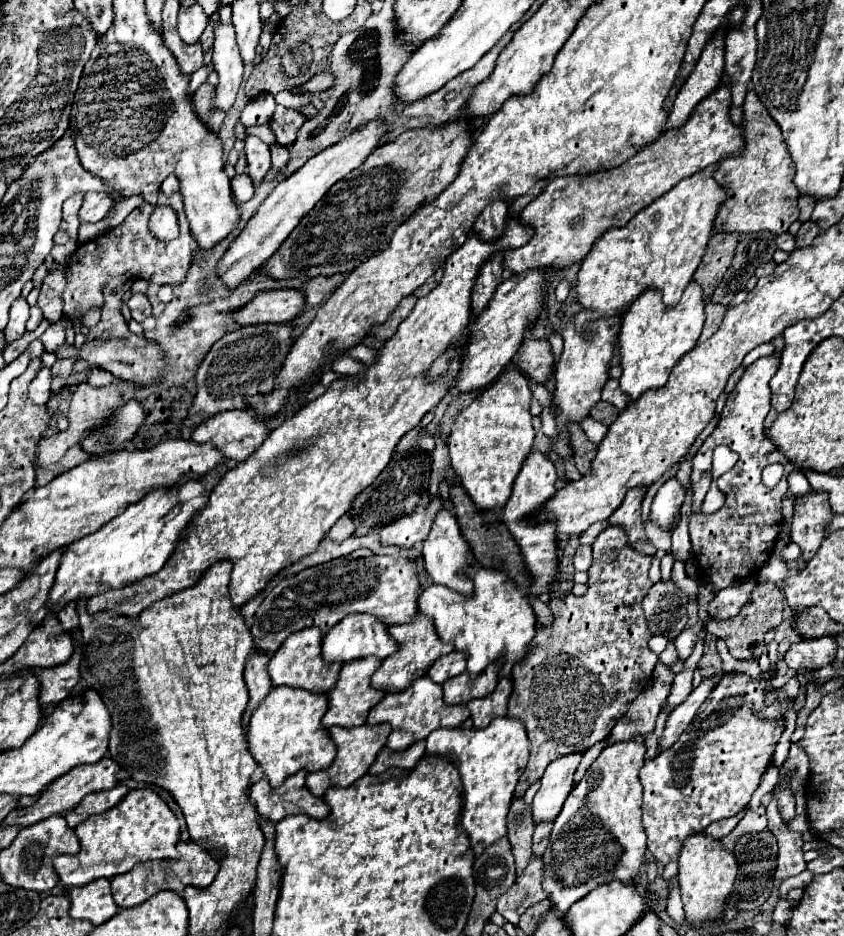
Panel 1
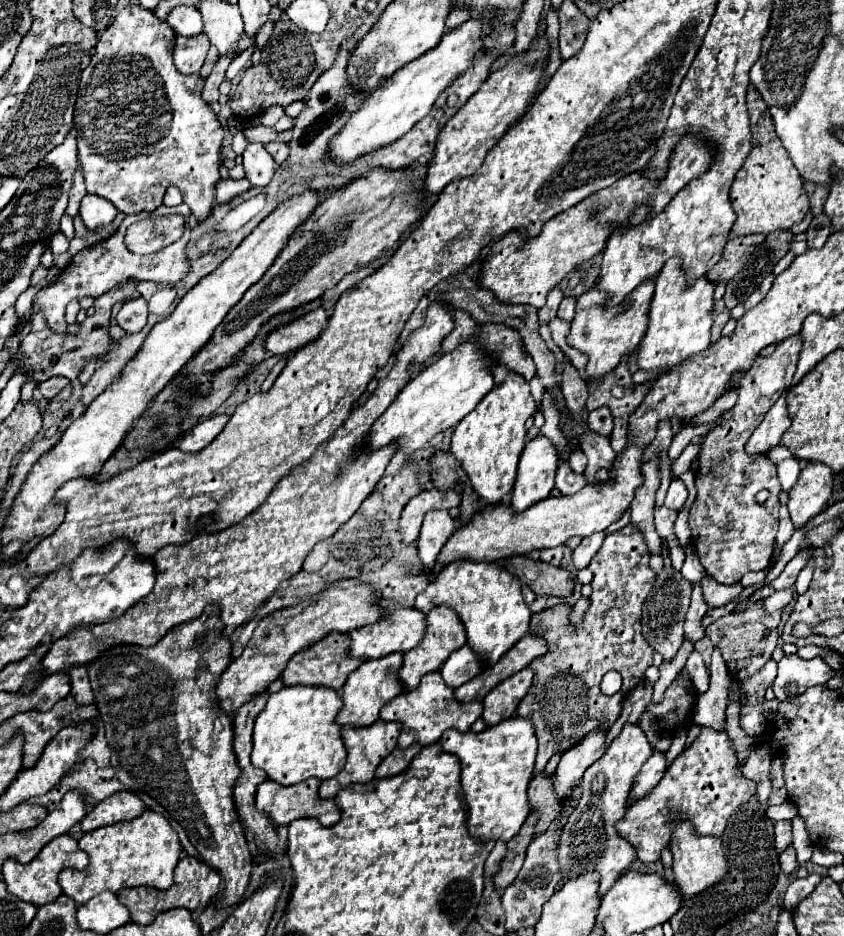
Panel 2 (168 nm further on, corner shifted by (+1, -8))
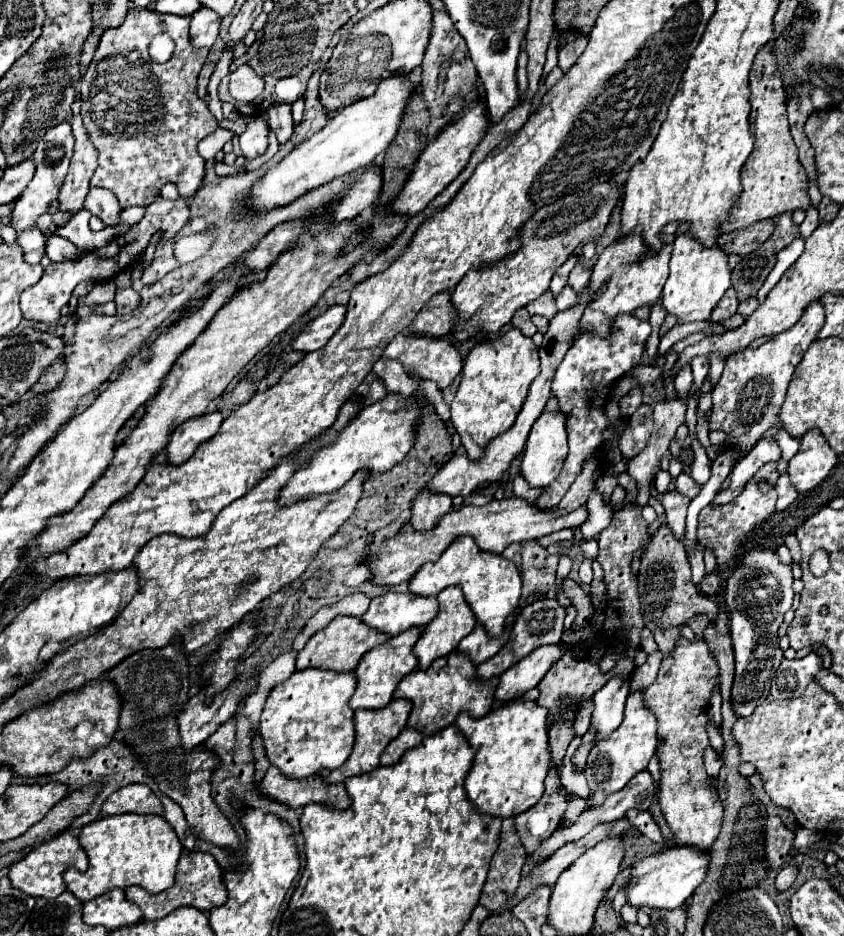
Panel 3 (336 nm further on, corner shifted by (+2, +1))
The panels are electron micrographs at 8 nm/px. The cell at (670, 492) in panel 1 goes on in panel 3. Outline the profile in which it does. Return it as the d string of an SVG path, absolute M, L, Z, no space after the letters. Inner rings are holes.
M683 472L683 474L677 478L677 492L681 492L683 496L695 498L695 496L699 494L699 490L701 490L701 486L697 486L697 482L695 482L687 472Z

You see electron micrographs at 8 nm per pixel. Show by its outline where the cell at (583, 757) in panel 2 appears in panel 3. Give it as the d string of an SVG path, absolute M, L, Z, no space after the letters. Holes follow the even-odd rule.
M623 676L611 678L599 692L595 692L593 696L595 710L591 718L591 724L597 726L595 744L611 736L611 732L621 724L627 696L629 696L629 678Z

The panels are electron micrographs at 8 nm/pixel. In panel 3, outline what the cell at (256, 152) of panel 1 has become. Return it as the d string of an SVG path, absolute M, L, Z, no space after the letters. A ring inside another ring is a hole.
M245 116L245 132L239 136L241 150L245 158L257 158L267 150L267 136L269 136L269 124L263 116Z

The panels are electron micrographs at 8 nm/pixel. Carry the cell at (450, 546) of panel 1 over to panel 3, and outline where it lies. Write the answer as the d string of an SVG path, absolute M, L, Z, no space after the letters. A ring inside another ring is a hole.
M417 492L411 500L411 524L419 532L431 530L441 516L451 512L451 496L441 492Z

